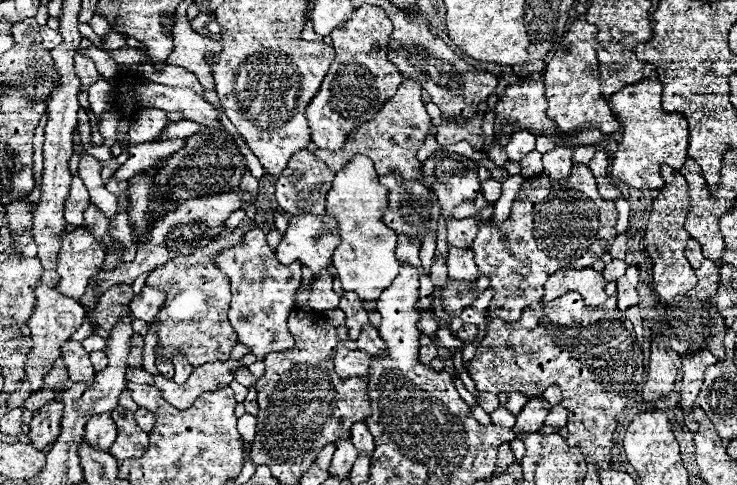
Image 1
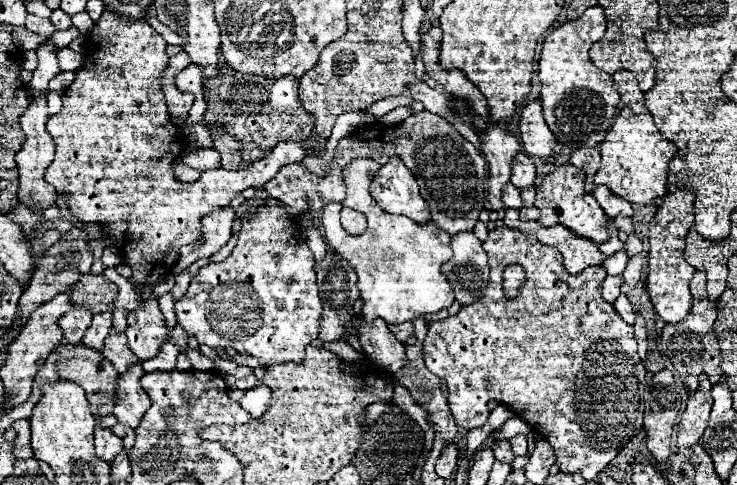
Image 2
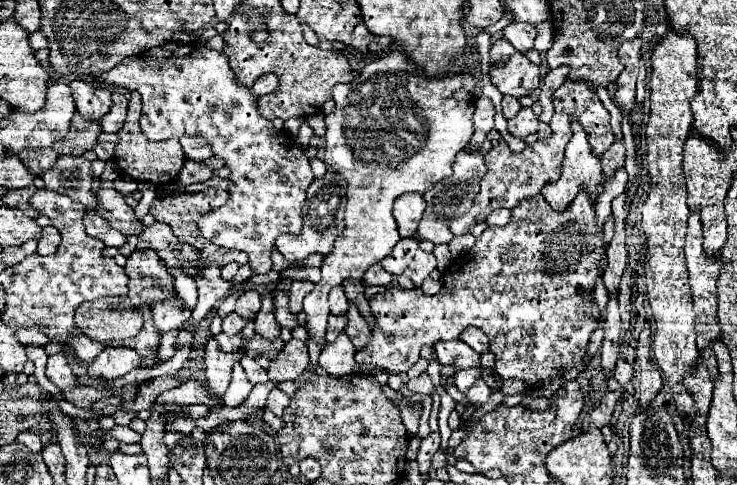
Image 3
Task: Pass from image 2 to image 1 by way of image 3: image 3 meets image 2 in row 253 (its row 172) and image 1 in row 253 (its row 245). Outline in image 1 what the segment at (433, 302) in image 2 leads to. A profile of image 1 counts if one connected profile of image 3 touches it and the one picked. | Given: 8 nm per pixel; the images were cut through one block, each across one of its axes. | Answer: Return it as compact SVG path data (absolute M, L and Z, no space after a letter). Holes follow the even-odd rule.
M354 156L340 172L336 172L332 188L326 194L326 214L340 222L340 246L334 252L332 264L338 270L342 288L356 292L362 302L378 300L382 290L398 274L400 262L396 260L398 234L382 222L382 214L388 206L388 190L378 182L378 174L368 156Z

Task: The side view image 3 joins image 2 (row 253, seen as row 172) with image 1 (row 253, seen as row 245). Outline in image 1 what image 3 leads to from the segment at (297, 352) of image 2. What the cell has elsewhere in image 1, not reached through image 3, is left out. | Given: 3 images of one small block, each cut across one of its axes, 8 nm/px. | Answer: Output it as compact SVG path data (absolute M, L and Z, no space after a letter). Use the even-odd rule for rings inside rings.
M254 226L244 232L240 244L216 254L218 268L230 278L232 304L228 310L230 324L250 354L264 358L270 352L286 352L294 348L294 338L288 332L286 320L294 310L294 294L302 278L302 262L284 266L278 262L276 254L266 244L266 234L262 228Z

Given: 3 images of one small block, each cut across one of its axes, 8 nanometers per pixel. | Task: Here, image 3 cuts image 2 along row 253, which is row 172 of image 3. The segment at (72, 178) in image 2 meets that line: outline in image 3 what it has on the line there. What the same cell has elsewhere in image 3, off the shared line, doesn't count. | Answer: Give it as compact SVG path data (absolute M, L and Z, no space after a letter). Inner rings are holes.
M132 90L126 122L118 130L120 142L116 144L116 150L114 150L114 162L122 174L126 174L128 178L132 178L136 182L150 182L154 186L166 186L178 178L178 170L184 166L184 162L186 162L184 150L178 140L166 140L166 142L148 140L138 126L138 118L140 118L140 94L138 94L138 90Z

